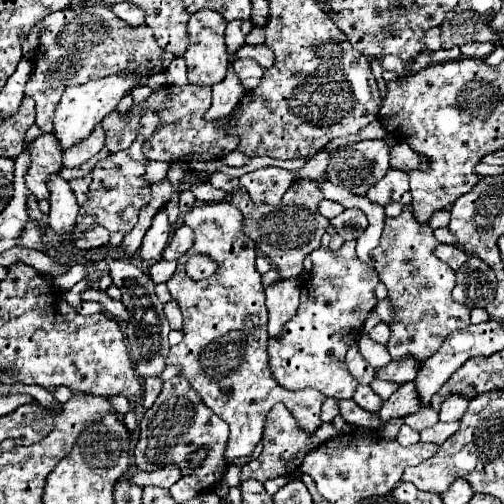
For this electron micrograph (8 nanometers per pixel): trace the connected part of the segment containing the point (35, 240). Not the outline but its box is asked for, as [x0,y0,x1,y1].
[18,221,42,249]

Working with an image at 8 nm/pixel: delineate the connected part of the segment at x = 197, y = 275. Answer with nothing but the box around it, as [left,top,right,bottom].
[186,255,217,281]

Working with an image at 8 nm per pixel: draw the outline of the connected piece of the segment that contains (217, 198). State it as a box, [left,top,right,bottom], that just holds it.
[192,183,228,203]

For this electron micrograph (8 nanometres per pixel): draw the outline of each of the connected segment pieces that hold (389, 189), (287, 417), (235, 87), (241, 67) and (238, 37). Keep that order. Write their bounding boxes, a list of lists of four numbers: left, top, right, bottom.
[[368,169,410,205],[240,403,308,483],[204,71,246,121],[230,59,264,91],[226,21,244,59]]

